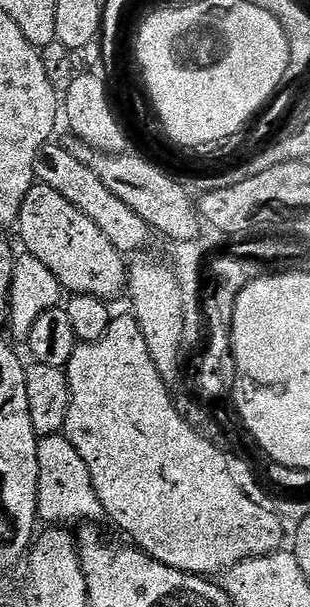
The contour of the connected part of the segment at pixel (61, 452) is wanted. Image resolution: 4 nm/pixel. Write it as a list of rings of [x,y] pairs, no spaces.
[[[66,434],[44,435],[37,449],[39,466],[39,519],[63,521],[59,519],[83,519],[79,521],[99,521],[104,518],[103,506],[93,489],[89,469],[81,461],[81,453],[73,449]]]

